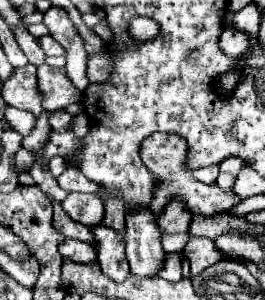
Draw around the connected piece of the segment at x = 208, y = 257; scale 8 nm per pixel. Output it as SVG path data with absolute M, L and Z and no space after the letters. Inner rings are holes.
M192 236L188 240L186 248L184 248L184 254L190 258L190 268L192 268L190 272L192 272L192 276L198 276L206 268L210 268L210 266L214 266L214 264L218 264L222 260L234 260L236 262L236 258L228 258L222 252L216 252L214 242L208 240L208 238L202 238L202 236L200 238Z

